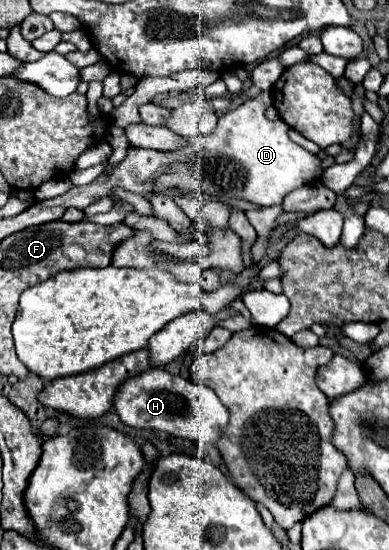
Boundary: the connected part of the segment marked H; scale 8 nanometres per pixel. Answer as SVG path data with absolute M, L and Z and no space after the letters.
M149 369L145 373L127 379L115 397L115 411L121 421L137 429L157 429L173 437L191 439L197 443L211 443L217 447L225 425L229 423L229 411L219 397L191 379L171 375L163 369Z

